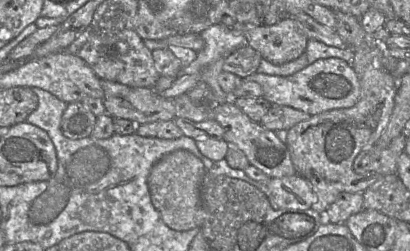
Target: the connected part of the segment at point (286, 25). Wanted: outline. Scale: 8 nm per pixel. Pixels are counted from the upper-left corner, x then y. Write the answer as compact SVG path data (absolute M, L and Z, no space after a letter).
M291 17L273 25L234 23L235 29L246 37L247 45L256 50L263 59L275 65L295 60L306 49L308 37L299 23Z

